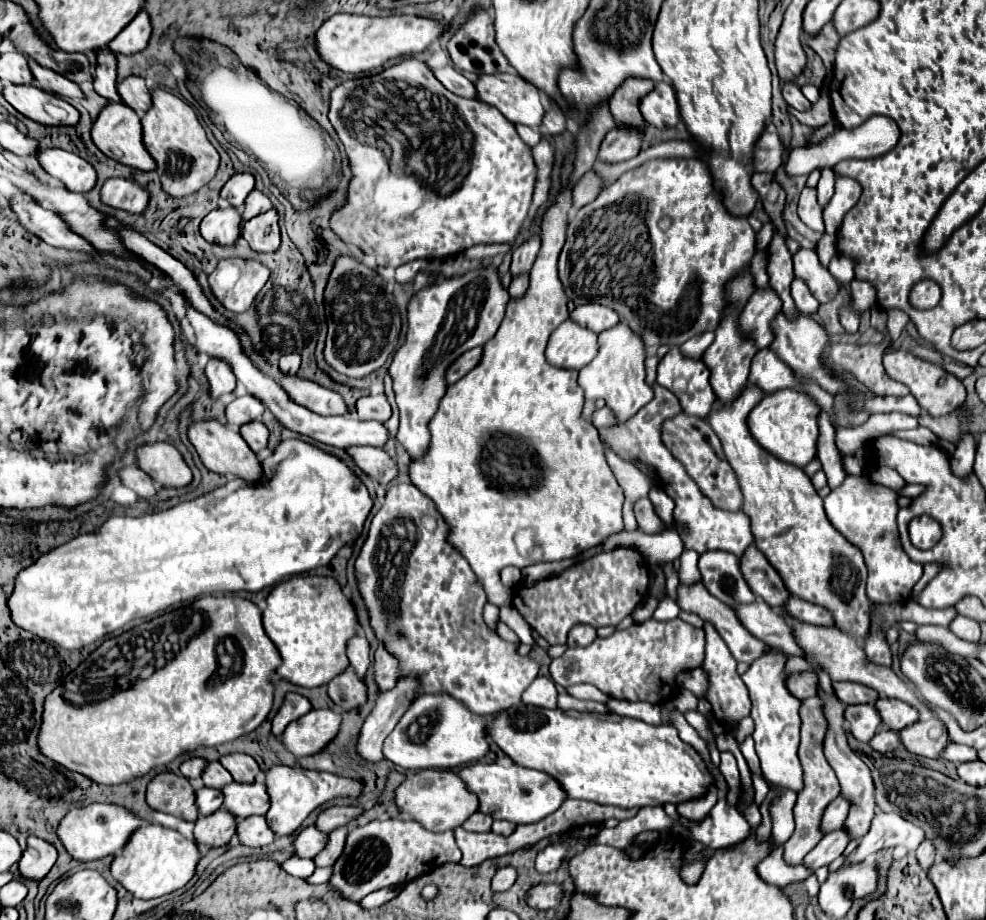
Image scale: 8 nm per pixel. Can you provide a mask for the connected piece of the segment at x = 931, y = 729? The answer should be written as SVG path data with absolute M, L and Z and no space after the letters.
M918 720L916 724L904 728L900 732L900 740L904 748L912 754L918 756L928 756L928 758L938 758L940 752L948 744L948 728L942 720Z

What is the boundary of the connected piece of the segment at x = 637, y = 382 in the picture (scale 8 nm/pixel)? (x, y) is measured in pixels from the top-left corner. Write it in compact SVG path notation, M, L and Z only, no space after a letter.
M620 320L610 330L604 330L598 334L598 354L596 358L580 370L578 384L584 388L586 404L584 404L584 416L590 420L592 412L596 410L594 402L598 398L606 400L606 406L610 406L618 418L618 422L628 420L634 416L644 404L648 404L654 398L654 390L644 382L644 360L646 360L646 346L640 334L632 332L632 328L626 324L626 320Z

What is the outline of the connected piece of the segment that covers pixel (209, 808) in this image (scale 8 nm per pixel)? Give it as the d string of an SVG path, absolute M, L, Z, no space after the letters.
M200 788L200 790L196 790L196 804L198 804L200 814L204 814L204 816L216 812L222 806L222 802L224 802L222 790L216 790L216 788Z

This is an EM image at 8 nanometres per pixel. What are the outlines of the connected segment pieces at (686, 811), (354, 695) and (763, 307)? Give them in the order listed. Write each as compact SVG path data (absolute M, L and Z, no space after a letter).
M710 792L706 800L690 800L690 804L678 804L678 812L688 822L702 822L710 814L710 810L716 806L716 802L718 802L718 794Z
M348 668L342 676L336 676L330 680L332 684L328 686L328 696L340 708L342 712L348 712L352 708L360 708L368 700L368 688L366 684L354 674L352 668Z
M756 290L746 308L742 310L742 328L752 334L756 348L768 348L774 340L770 322L782 312L782 300L774 290Z

